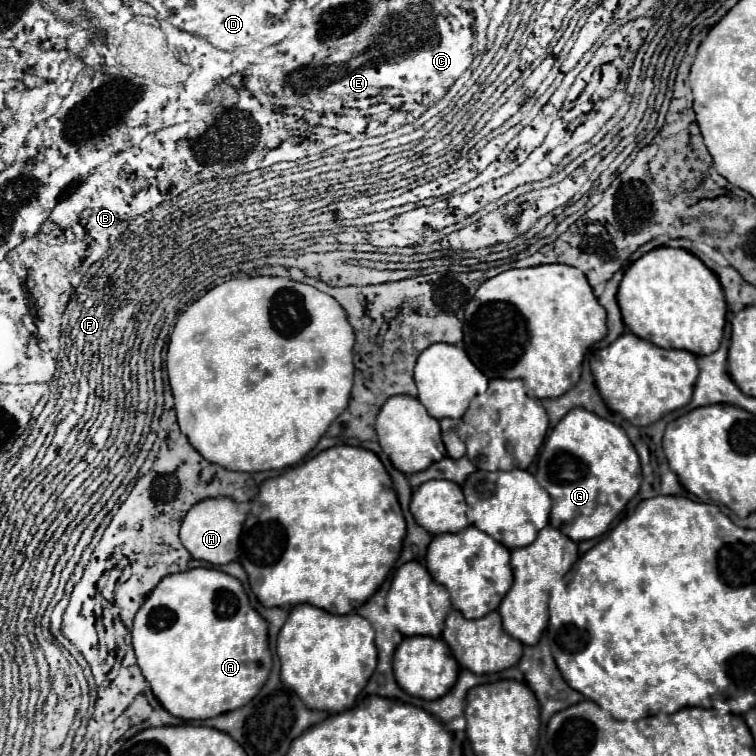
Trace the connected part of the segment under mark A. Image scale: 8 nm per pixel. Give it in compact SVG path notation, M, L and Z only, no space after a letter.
M194 567L166 575L138 609L132 627L132 645L142 675L162 707L184 721L208 719L250 703L268 679L272 655L268 649L268 621L250 605L242 583L212 567Z

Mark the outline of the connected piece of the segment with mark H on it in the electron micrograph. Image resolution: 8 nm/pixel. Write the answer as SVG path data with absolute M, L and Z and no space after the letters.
M208 497L206 501L198 501L198 505L186 513L180 527L180 541L194 559L212 565L226 565L238 559L238 541L244 521L246 511L236 501L230 501L230 497Z

